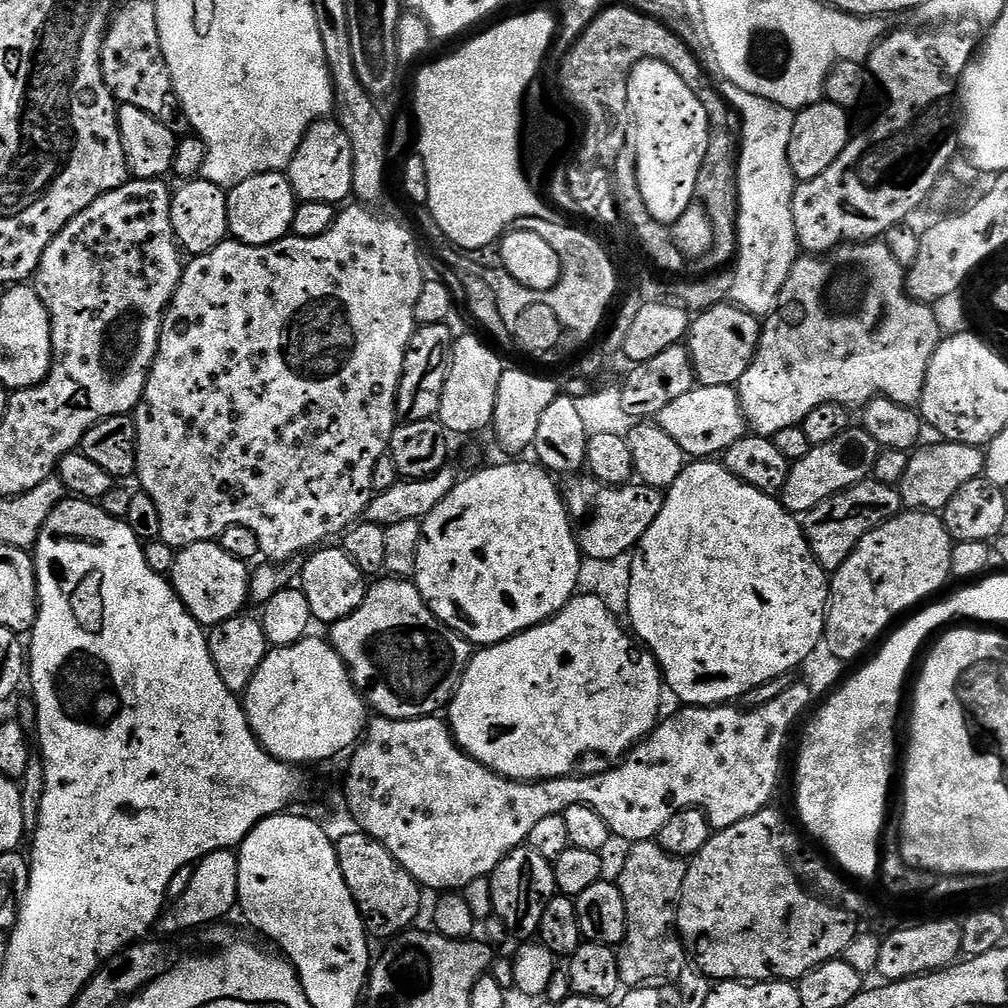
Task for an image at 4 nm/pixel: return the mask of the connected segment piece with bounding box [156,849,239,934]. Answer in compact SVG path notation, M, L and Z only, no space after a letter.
M231 849L212 851L197 861L194 878L181 896L175 897L171 906L165 907L157 920L157 931L164 934L180 934L210 924L235 911L239 900L238 868L239 855Z

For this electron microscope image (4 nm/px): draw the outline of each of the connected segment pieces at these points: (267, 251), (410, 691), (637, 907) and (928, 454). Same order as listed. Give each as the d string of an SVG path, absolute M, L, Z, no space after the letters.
M352 202L337 215L336 221L332 223L332 228L326 230L321 236L289 234L278 242L262 245L241 244L239 240L229 238L214 250L204 252L201 256L192 256L187 261L184 277L182 277L180 285L176 288L176 293L171 304L168 305L168 310L164 318L164 330L160 335L160 354L156 357L156 363L153 364L151 374L148 376L148 385L144 391L144 397L140 399L140 404L136 407L134 413L134 419L138 426L138 444L140 446L140 451L136 456L135 475L137 477L141 476L144 480L157 480L158 483L164 484L164 493L159 493L158 496L160 513L162 514L160 539L170 547L179 550L191 544L206 542L207 540L216 542L219 541L221 534L230 526L246 526L258 534L260 547L266 550L266 556L268 552L267 559L269 561L287 562L299 557L301 555L299 552L305 551L304 553L307 553L309 550L331 541L328 540L331 536L337 535L336 537L339 537L367 513L368 504L374 495L374 489L372 487L372 483L374 482L374 468L378 466L378 460L389 451L392 443L392 435L396 433L398 427L396 402L400 399L400 379L404 376L404 359L408 354L408 347L412 341L412 335L415 334L418 327L416 323L416 307L418 306L418 298L422 295L422 286L426 279L424 264L420 261L419 250L416 249L415 234L402 221L391 220L388 216L384 216L379 220L372 212L375 211L371 207L365 206L360 202Z
M377 579L369 587L358 610L331 625L330 643L347 664L353 684L370 705L371 711L373 708L373 713L387 716L390 720L413 720L439 713L447 709L448 701L456 693L474 655L473 645L428 609L419 588L411 579L384 579Z
M637 840L631 845L628 857L620 868L618 887L626 902L626 918L628 929L624 935L623 944L619 945L620 983L624 986L643 986L655 981L663 972L672 976L680 976L684 967L690 964L690 957L680 933L676 930L676 910L680 906L680 895L686 882L688 865L681 857L663 848L656 840Z
M936 442L917 447L908 457L906 474L898 485L900 503L905 509L913 512L935 512L943 510L950 498L966 486L966 482L979 480L985 475L985 453L975 444L953 444L951 442Z

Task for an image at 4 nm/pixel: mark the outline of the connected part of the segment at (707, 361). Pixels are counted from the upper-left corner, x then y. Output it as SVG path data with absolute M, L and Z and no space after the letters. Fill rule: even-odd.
M731 302L699 313L689 323L686 337L688 357L692 359L692 369L697 381L703 386L739 385L742 374L746 374L757 348L760 347L761 331L761 321L753 313L747 312L745 308L738 308Z

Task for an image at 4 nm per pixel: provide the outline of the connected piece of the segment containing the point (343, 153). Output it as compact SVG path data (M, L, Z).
M332 118L311 124L294 154L292 163L286 169L286 175L292 181L292 188L301 201L343 205L353 195L354 182L354 154L346 130Z

